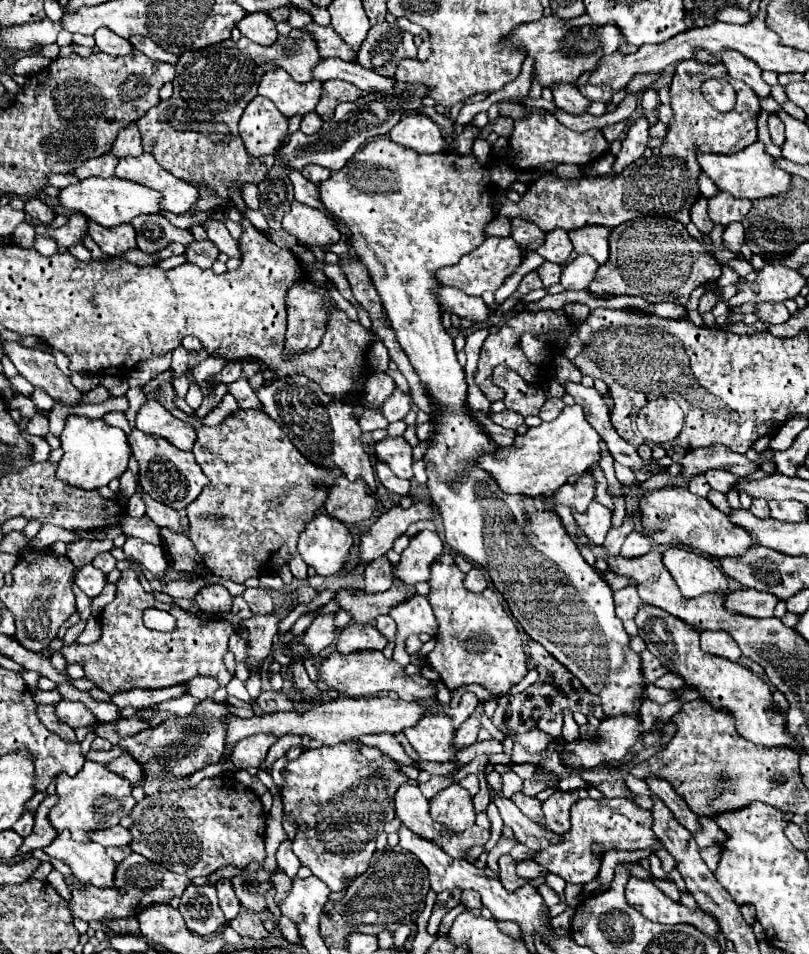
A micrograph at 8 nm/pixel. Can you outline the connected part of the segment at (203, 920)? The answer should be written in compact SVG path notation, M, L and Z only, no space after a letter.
M187 886L181 896L179 912L187 928L199 936L217 932L225 924L225 916L217 904L215 886Z

